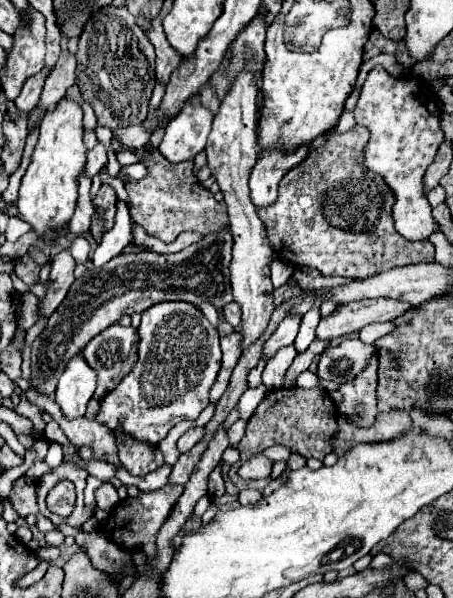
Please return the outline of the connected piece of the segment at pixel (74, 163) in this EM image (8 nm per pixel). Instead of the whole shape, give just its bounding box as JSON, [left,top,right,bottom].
[16,97,86,239]

